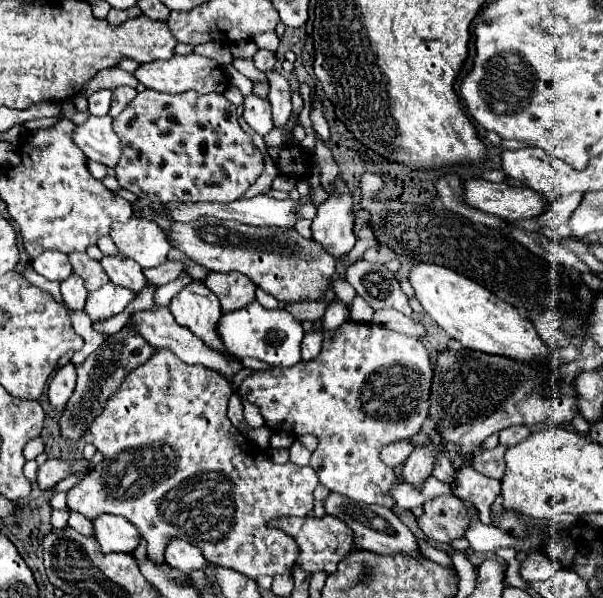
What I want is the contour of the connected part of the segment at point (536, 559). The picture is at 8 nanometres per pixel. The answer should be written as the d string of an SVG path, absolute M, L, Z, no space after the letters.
M529 552L519 566L519 574L525 582L539 582L551 578L559 568L541 552Z

